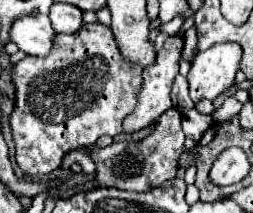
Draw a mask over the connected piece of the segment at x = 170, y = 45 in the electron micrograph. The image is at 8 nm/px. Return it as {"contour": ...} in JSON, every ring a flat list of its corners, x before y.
{"contour":[[182,33,170,35,170,37,164,41,164,47,158,51,156,61,154,61,150,67,144,69,144,75,142,75,142,77,144,77,144,89,142,89,142,93,138,95,138,105,136,105,134,111,132,111,130,115,126,115,126,119,124,119,124,131,132,133,132,131,138,131,138,129,144,129,144,127,152,125,158,115,162,115,166,109,172,107,170,91,172,91,174,79,176,79,176,75,178,75,182,49,184,49,184,35,182,35]]}

